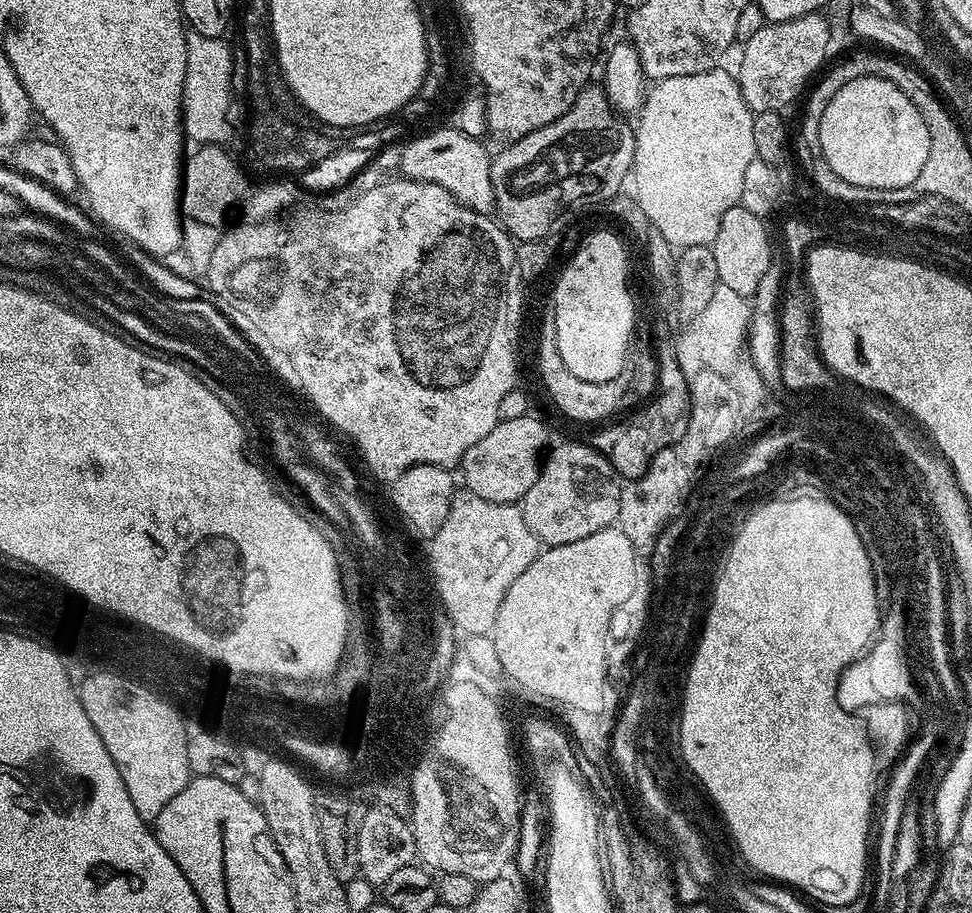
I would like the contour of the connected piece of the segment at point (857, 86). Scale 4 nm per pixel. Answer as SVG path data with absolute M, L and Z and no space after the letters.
M887 76L846 82L822 110L820 141L822 154L838 178L870 188L913 183L919 164L925 164L930 154L930 134L918 106Z

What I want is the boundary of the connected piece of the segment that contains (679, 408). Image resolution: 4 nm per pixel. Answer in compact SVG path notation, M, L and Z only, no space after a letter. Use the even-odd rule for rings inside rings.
M669 347L656 355L658 364L656 385L652 392L654 396L634 414L616 423L612 430L599 429L590 439L592 447L607 457L621 479L629 481L641 477L653 458L664 448L678 442L689 426L691 381L683 363L677 364L674 378L664 378L664 358L670 358L673 354L675 351Z

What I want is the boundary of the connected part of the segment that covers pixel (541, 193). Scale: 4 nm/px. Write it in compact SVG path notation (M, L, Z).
M589 86L582 89L562 118L526 134L526 138L511 141L505 152L495 153L492 185L496 209L504 212L512 231L520 236L540 235L552 215L568 208L572 200L600 200L600 196L621 191L636 153L633 125L624 120L608 101L603 87Z

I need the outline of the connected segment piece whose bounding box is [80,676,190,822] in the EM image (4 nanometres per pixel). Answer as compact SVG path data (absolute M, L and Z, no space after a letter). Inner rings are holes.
M96 676L84 684L84 695L80 697L86 718L98 730L102 746L110 750L112 765L118 766L122 782L126 782L126 794L134 802L134 810L140 817L155 822L162 814L166 802L188 784L190 773L186 746L189 733L184 732L184 720L175 707L164 708L160 700L152 700L148 692L124 684L123 678Z

